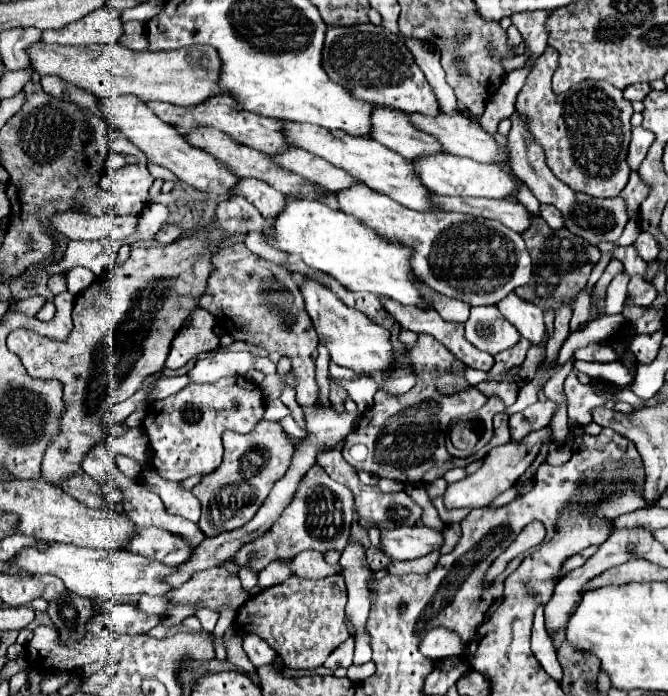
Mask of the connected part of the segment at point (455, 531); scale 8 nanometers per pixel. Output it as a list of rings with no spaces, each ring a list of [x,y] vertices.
[[[448,524],[448,526],[444,526],[442,534],[444,534],[444,542],[446,542],[442,546],[442,550],[440,550],[440,554],[443,555],[452,552],[456,548],[456,542],[460,540],[460,524]]]

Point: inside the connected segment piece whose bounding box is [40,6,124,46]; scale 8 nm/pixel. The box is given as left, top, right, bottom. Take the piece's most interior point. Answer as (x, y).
(104, 25)

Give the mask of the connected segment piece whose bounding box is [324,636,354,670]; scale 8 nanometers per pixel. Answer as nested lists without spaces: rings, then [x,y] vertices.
[[[350,636],[346,642],[342,642],[328,658],[326,658],[326,662],[324,662],[324,666],[326,668],[330,668],[330,670],[336,670],[336,668],[348,668],[348,666],[352,666],[352,652],[354,652],[354,638]]]

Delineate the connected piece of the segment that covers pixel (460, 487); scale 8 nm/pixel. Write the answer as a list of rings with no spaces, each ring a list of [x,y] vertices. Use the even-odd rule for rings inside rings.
[[[544,428],[546,430],[546,438],[540,438],[538,432],[532,432],[528,436],[524,436],[524,442],[508,442],[504,446],[496,446],[492,448],[486,458],[482,460],[482,466],[468,478],[456,482],[456,484],[450,484],[444,492],[444,506],[448,510],[454,510],[454,508],[484,508],[488,506],[498,494],[502,494],[504,490],[512,488],[518,478],[526,472],[526,468],[536,460],[536,456],[540,454],[542,446],[552,438],[552,432],[550,428]]]

